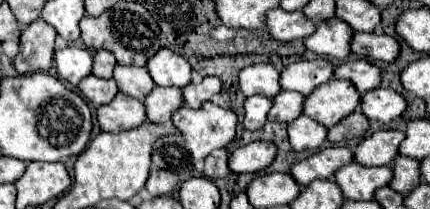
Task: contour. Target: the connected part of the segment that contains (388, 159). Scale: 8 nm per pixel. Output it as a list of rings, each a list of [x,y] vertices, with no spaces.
[[[388,129],[388,131],[378,131],[370,137],[366,137],[356,153],[354,153],[354,159],[360,163],[360,165],[366,165],[366,167],[380,167],[380,165],[392,165],[392,161],[396,159],[398,155],[398,145],[402,143],[406,133],[402,131],[394,131],[394,129]]]

